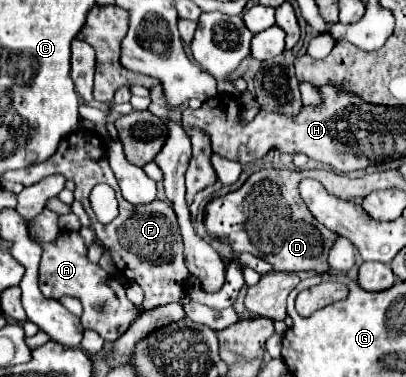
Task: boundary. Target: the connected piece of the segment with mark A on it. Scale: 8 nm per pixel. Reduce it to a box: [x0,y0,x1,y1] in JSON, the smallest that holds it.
[39,232,139,342]

